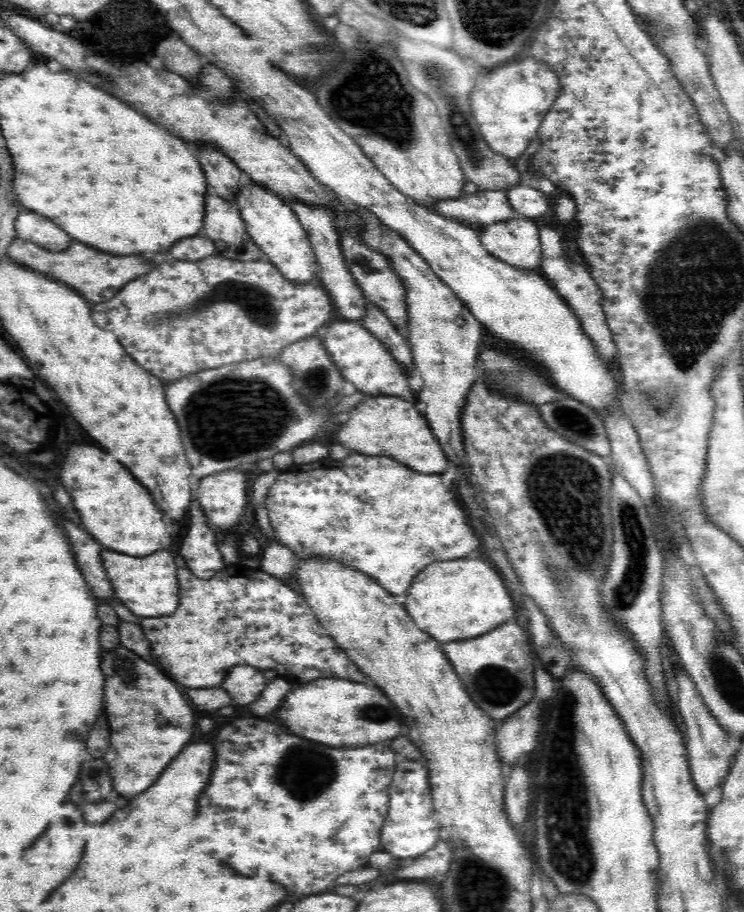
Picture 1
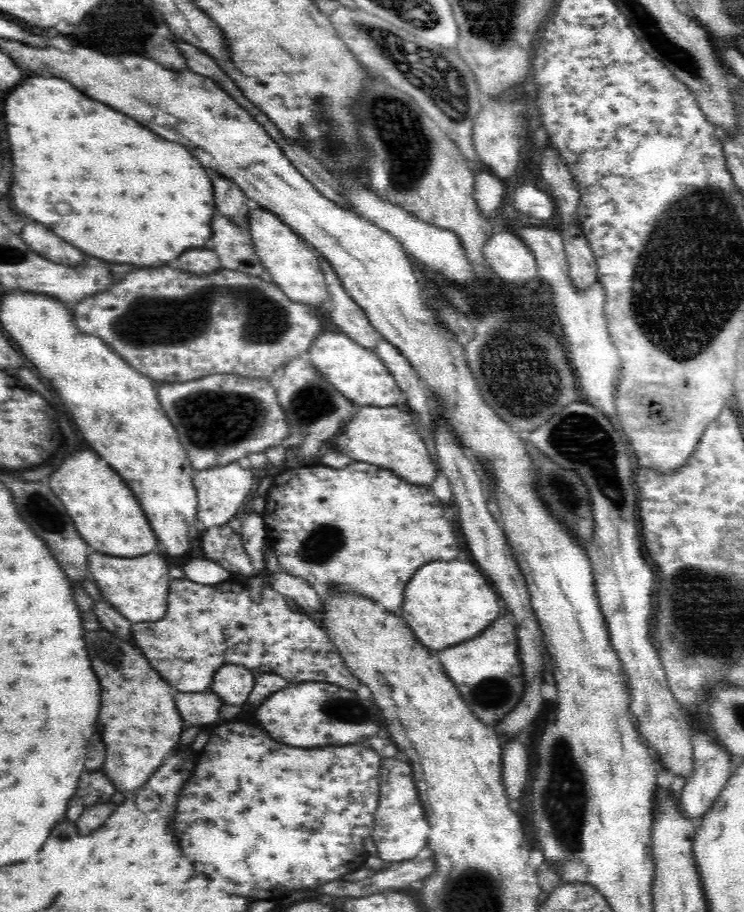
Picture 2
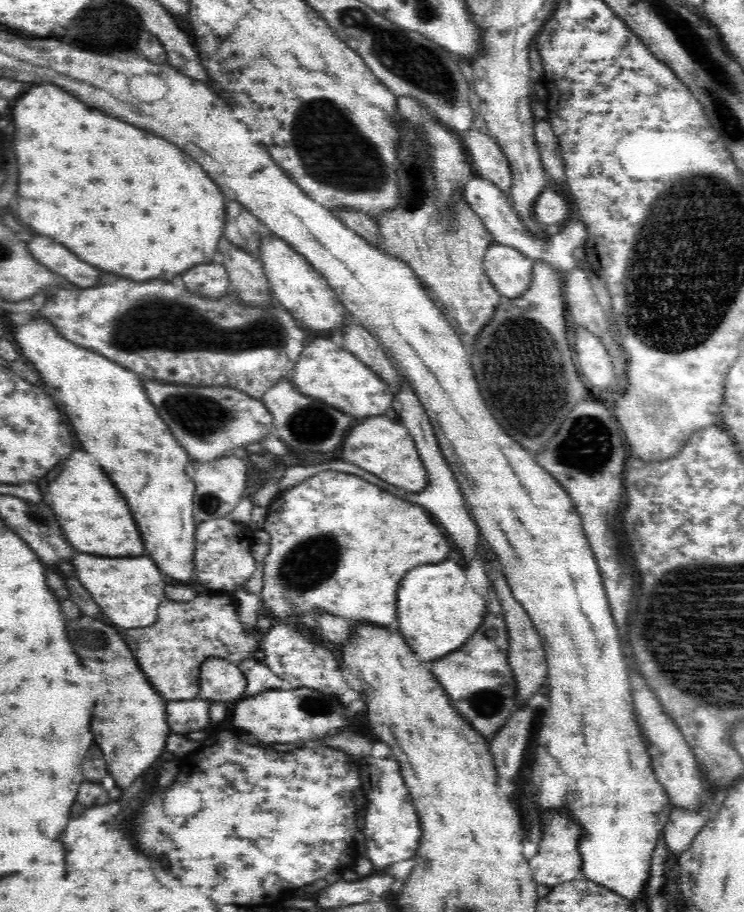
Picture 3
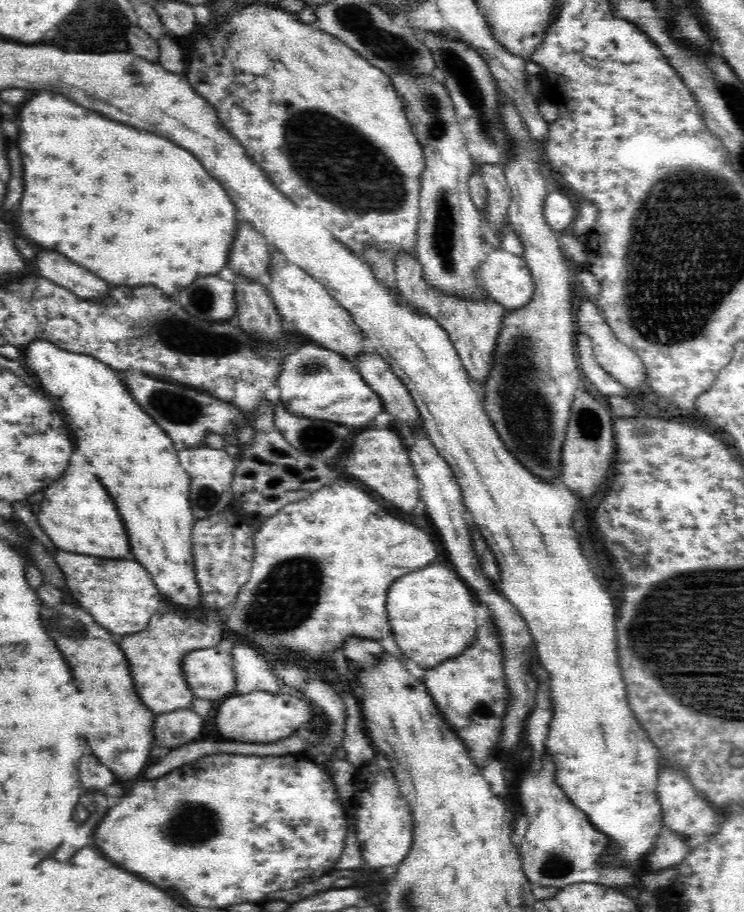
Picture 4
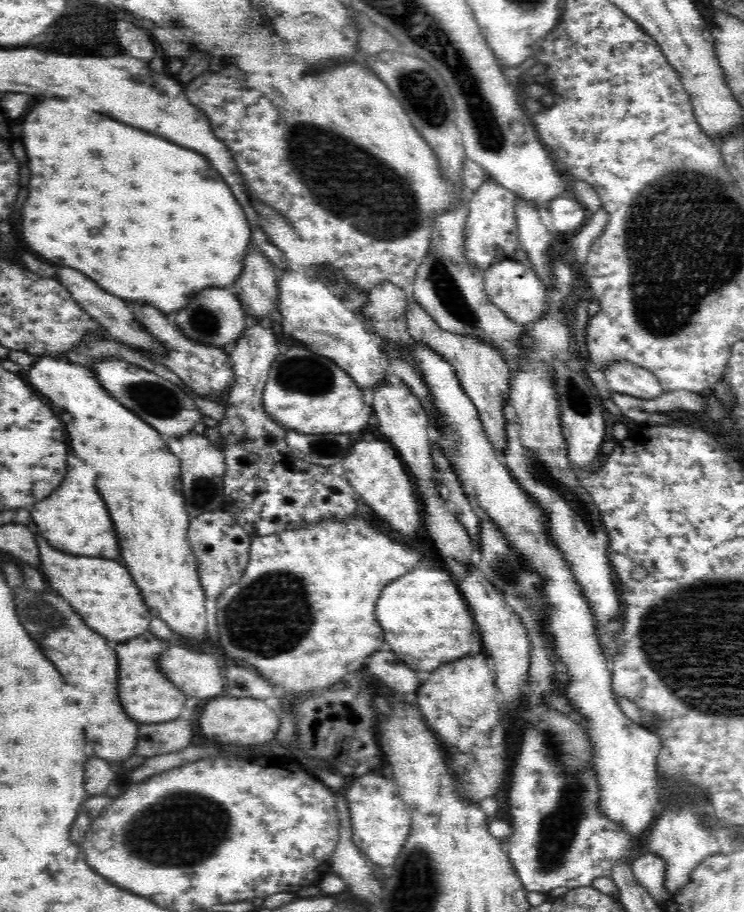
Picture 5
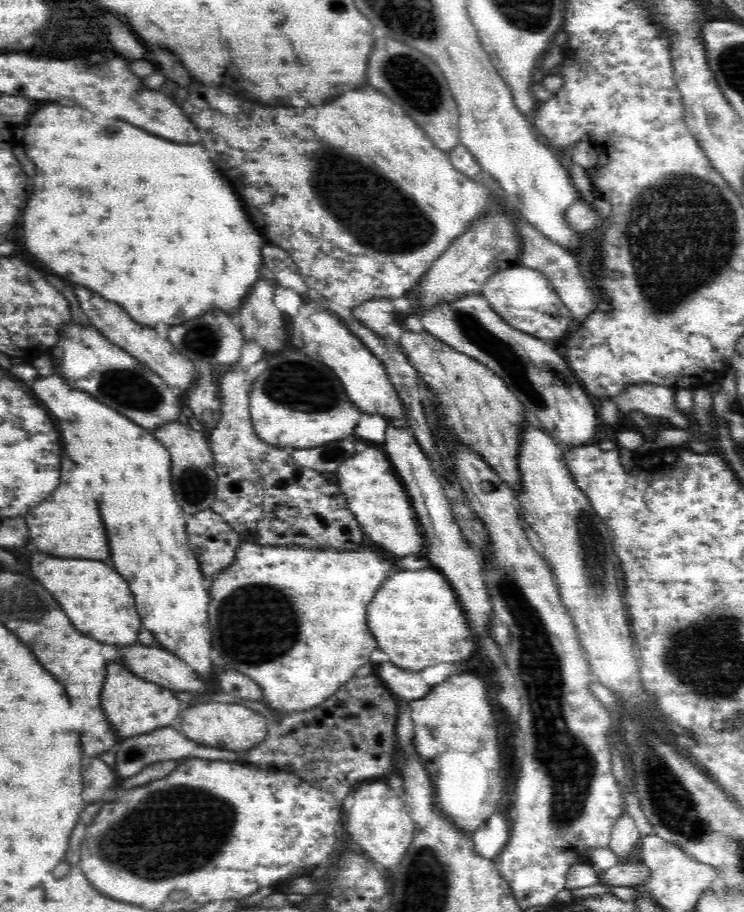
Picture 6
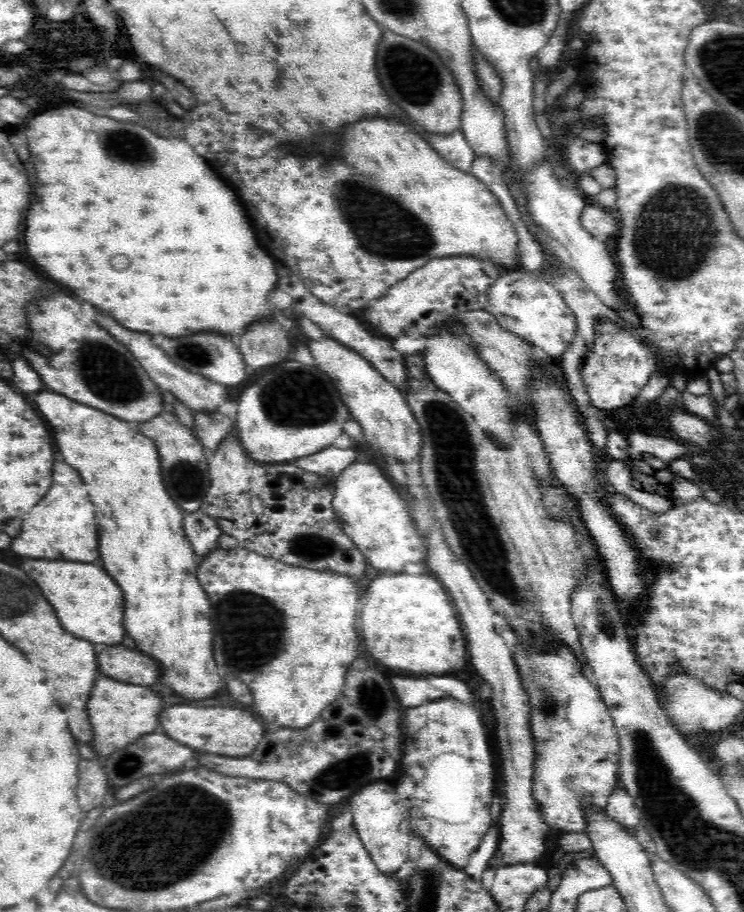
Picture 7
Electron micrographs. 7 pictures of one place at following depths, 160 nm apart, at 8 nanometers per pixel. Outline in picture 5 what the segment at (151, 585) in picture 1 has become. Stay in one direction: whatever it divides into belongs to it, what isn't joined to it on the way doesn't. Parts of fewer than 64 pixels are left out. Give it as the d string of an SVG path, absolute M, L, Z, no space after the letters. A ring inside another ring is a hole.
M36 536L36 544L40 548L42 572L52 590L70 602L92 630L108 640L126 642L130 638L136 639L150 628L152 616L146 612L146 604L142 604L142 594L138 588L134 588L126 568L122 568L118 562L92 556L66 556L64 552L50 548L42 536Z

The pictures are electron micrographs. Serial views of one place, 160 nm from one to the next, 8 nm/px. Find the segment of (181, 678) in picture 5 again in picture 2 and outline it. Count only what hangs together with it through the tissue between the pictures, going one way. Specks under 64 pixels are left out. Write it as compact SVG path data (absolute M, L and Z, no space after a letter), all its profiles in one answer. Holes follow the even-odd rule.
M224 665L217 670L216 676L214 676L212 682L212 688L209 690L218 695L222 702L225 704L232 704L242 706L242 704L248 704L249 694L254 688L255 675L249 668L240 665Z

